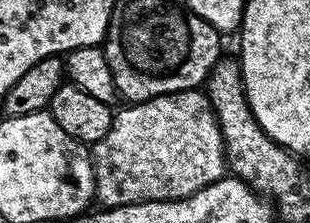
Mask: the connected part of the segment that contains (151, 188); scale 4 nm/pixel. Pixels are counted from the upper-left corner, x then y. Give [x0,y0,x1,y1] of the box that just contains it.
[91,90,227,207]

